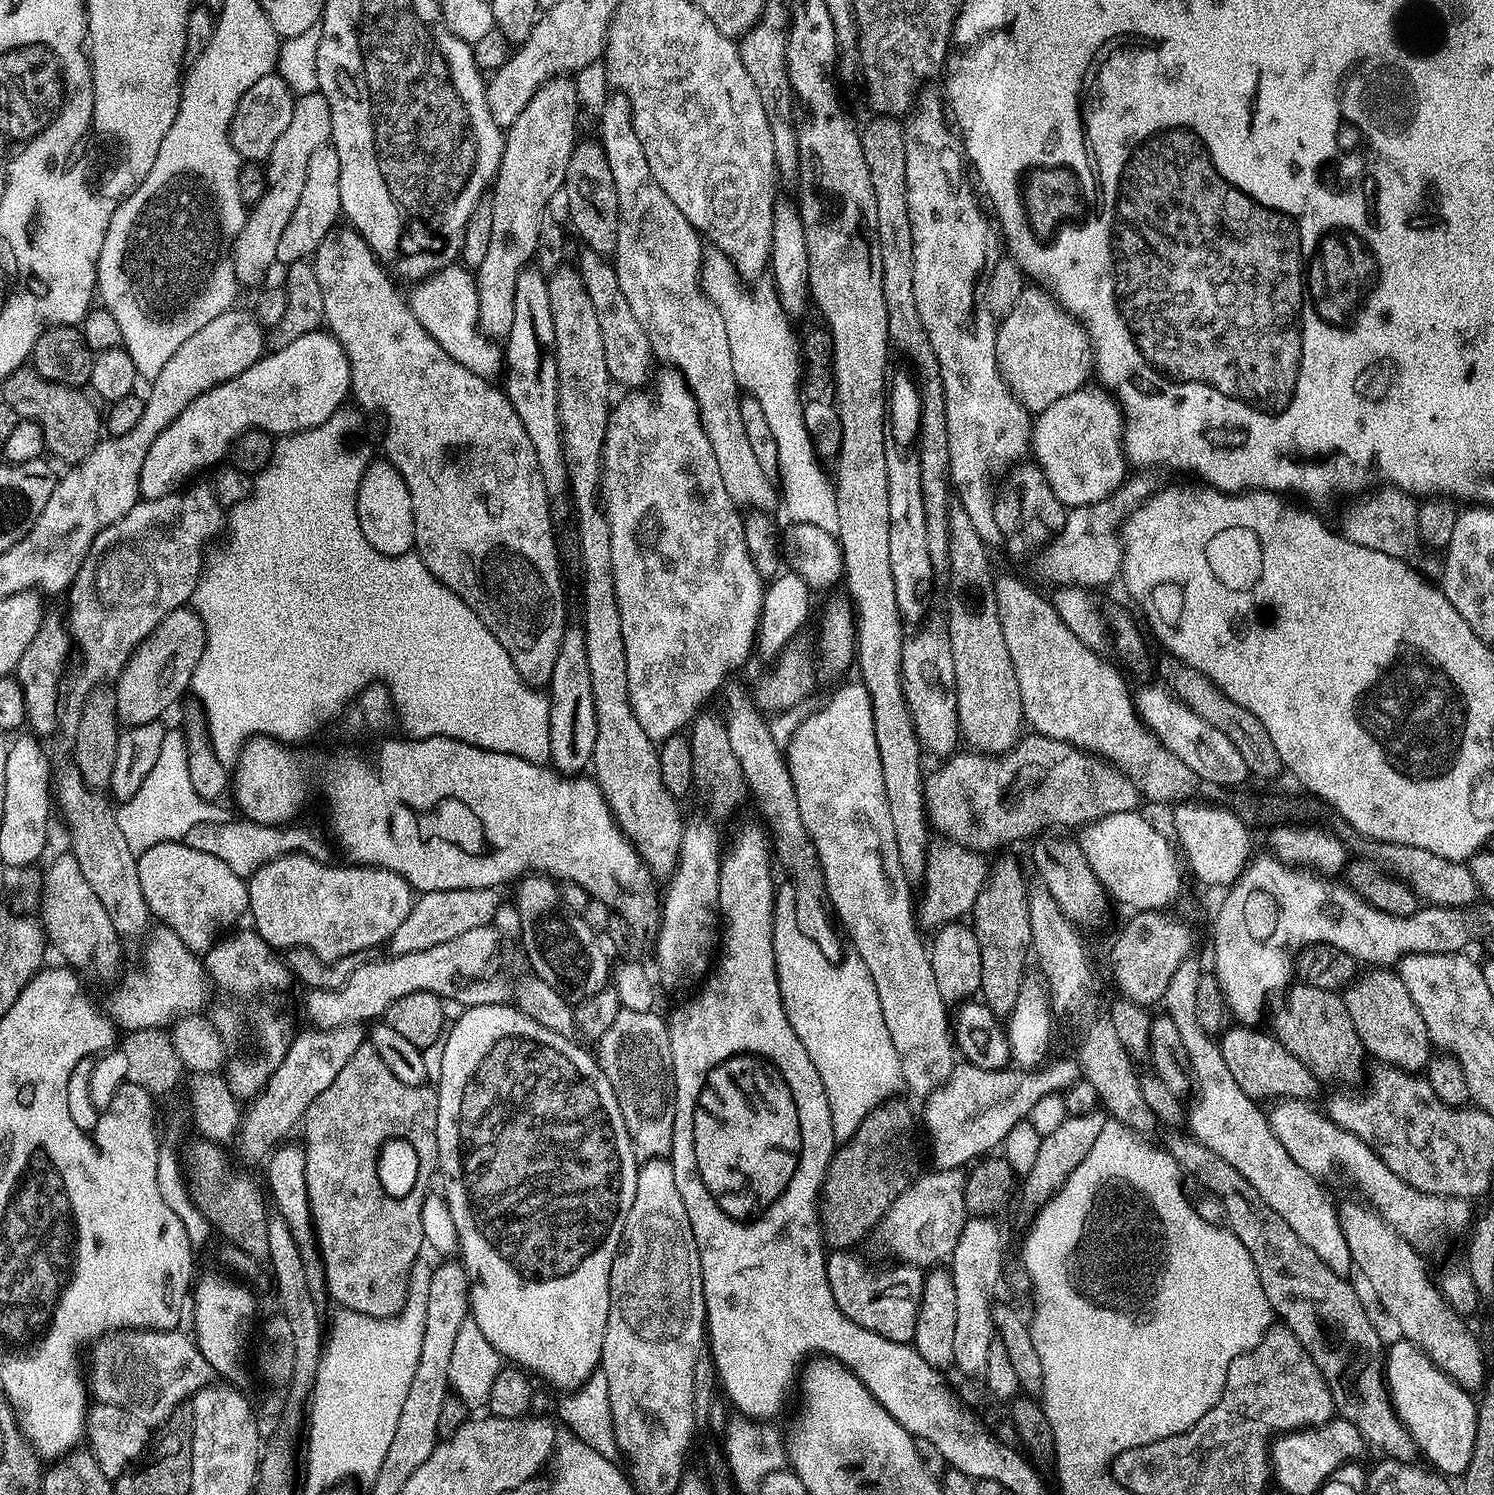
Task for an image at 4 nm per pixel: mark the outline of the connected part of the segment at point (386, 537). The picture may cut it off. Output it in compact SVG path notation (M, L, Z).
M386 458L373 459L360 480L356 495L356 513L362 534L378 554L406 556L414 548L414 506L410 506L410 490L402 482L402 474Z

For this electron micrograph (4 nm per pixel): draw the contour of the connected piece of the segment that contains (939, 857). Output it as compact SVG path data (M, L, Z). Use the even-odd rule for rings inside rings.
M943 838L929 843L928 861L924 871L922 887L924 893L918 896L918 924L921 929L937 930L952 921L963 921L976 905L980 891L988 883L990 864L981 853L973 848L963 848Z

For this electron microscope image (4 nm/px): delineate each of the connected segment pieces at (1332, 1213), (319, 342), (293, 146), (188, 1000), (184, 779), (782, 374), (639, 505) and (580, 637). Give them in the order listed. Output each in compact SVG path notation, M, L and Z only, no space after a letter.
M1190 958L1174 970L1174 978L1170 978L1170 986L1166 986L1166 994L1162 1001L1163 1011L1178 1026L1182 1034L1182 1046L1186 1046L1188 1061L1192 1067L1194 1095L1186 1108L1186 1128L1193 1140L1202 1146L1214 1150L1218 1158L1226 1158L1254 1190L1258 1190L1258 1198L1334 1270L1334 1274L1347 1277L1353 1271L1350 1246L1346 1246L1346 1238L1342 1238L1342 1226L1338 1222L1337 1205L1332 1204L1330 1197L1317 1177L1311 1176L1274 1138L1268 1125L1263 1107L1251 1100L1238 1087L1238 1082L1230 1075L1226 1061L1222 1058L1219 1043L1202 1026L1198 1026L1198 978L1202 965L1196 958Z
M317 330L302 334L302 338L294 338L294 342L261 356L254 366L242 370L242 374L198 394L198 398L194 398L194 402L190 402L190 406L186 406L186 410L182 410L182 414L178 414L178 418L174 418L174 422L158 434L158 438L154 438L150 450L146 450L146 460L142 462L138 478L141 497L153 500L181 491L191 481L188 479L198 475L203 468L215 469L223 461L220 459L229 455L237 438L247 432L267 432L273 438L292 438L297 432L322 426L322 422L326 422L326 418L330 418L330 414L347 401L344 399L349 399L351 390L350 362L346 358L346 350L342 350L331 332Z
M318 90L305 96L296 96L290 123L286 126L286 131L278 137L278 142L274 142L274 150L270 150L266 161L266 190L260 201L251 205L248 221L236 235L236 243L232 246L230 260L234 265L234 275L241 285L265 283L263 280L268 267L277 263L276 251L278 241L282 239L282 230L286 230L286 222L290 222L290 214L294 214L302 198L302 186L306 186L306 166L310 162L310 154L325 147L331 139L330 102L326 102L326 98Z
M157 923L147 933L147 940L140 968L133 972L125 971L119 981L120 988L114 989L108 996L106 1015L115 1027L117 1024L124 1028L125 1033L137 1032L143 1028L163 1029L179 1017L199 1013L203 1009L200 1007L204 1003L207 1005L210 1000L210 981L201 957L190 951L172 928Z
M183 735L166 738L162 742L162 750L158 754L150 774L146 774L146 782L142 782L138 794L134 798L123 801L116 808L118 827L130 845L130 850L137 854L150 850L150 846L158 846L171 840L180 842L194 826L205 823L204 808L206 801L194 792L190 784L187 769L187 742Z
M708 250L704 253L704 260L700 263L700 285L704 288L704 293L710 298L710 302L714 302L714 306L718 310L718 314L722 314L722 322L726 322L726 338L730 338L730 358L734 362L734 378L736 383L740 385L741 389L747 395L758 398L758 403L762 405L762 410L766 414L766 423L770 425L770 431L774 434L774 442L778 442L778 466L780 467L780 474L778 477L778 488L782 493L782 508L788 511L788 520L798 524L809 524L810 526L818 526L818 530L826 530L833 534L838 530L838 502L836 501L836 486L835 483L824 473L825 465L816 456L815 446L812 445L811 436L806 428L806 422L803 421L803 406L800 399L800 380L801 380L801 345L798 343L797 333L792 333L793 321L790 319L784 307L781 306L779 298L775 291L768 290L768 292L747 292L745 281L741 280L736 268L730 262L730 258L726 254L715 250Z
M664 366L655 373L654 385L656 389L653 392L649 390L632 390L620 401L615 401L614 407L608 413L608 426L606 428L606 442L604 443L604 473L600 476L600 499L604 510L604 517L610 522L610 562L612 563L612 577L614 578L614 594L618 598L618 614L622 618L622 646L626 648L626 686L630 686L630 706L634 706L634 718L638 718L642 730L646 730L646 734L654 742L662 742L668 736L677 735L681 730L687 729L692 721L696 719L698 713L705 707L704 704L712 695L719 693L723 689L728 676L735 668L740 668L748 660L748 655L754 652L756 648L756 631L760 625L760 615L762 614L762 602L764 601L764 590L766 587L765 577L754 566L754 562L750 558L750 550L746 546L746 538L744 537L744 520L742 519L741 509L730 498L730 494L726 494L726 486L722 482L722 470L718 470L718 462L714 459L714 446L710 442L710 438L706 438L706 430L700 421L700 408L696 405L694 394L688 388L688 383L684 380L684 375L677 372L671 366Z
M569 627L562 638L562 646L558 646L558 659L554 662L554 674L546 686L546 695L550 706L550 764L557 772L580 774L592 762L594 742L598 742L598 714L594 712L594 686L590 684L589 659L586 658L586 642L583 627Z

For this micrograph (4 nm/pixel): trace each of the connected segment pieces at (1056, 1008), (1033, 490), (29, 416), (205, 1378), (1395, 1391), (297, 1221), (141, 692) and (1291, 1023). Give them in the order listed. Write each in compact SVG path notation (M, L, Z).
M1040 886L1038 890L1029 891L1028 905L1030 906L1030 934L1032 935L1032 952L1038 959L1044 963L1044 968L1048 971L1048 980L1046 979L1046 988L1050 993L1050 1007L1057 1017L1069 1016L1070 1019L1078 1022L1082 1020L1082 1034L1080 1036L1080 1052L1078 1059L1081 1068L1084 1071L1083 1079L1094 1086L1097 1097L1102 1101L1109 1117L1116 1120L1119 1124L1125 1124L1130 1131L1137 1134L1148 1134L1158 1128L1158 1121L1154 1110L1146 1106L1146 1098L1142 1098L1142 1086L1140 1085L1140 1076L1136 1072L1134 1061L1129 1056L1128 1051L1118 1042L1118 1034L1114 1034L1111 1015L1105 1011L1090 1012L1094 996L1092 994L1092 968L1088 965L1088 956L1084 953L1084 940L1076 925L1071 924L1062 914L1058 902L1049 894L1047 888Z
M1021 462L1005 476L1008 477L1005 478L1004 485L999 485L996 494L996 521L1004 533L1006 548L1012 552L1035 553L1036 544L1044 546L1063 532L1068 513L1064 504L1058 502L1054 490L1050 490L1046 474L1042 474L1034 462Z
M31 366L20 368L14 374L7 376L2 381L4 388L3 403L14 406L14 410L22 420L32 420L44 435L44 447L49 453L53 452L60 460L65 460L65 465L75 466L89 456L96 449L97 444L102 439L102 412L95 408L86 397L83 396L81 389L76 386L66 384L56 384L52 380L42 378L37 374L36 369Z
M117 1328L101 1336L91 1345L92 1361L86 1364L86 1387L91 1399L98 1404L114 1406L125 1416L142 1422L149 1430L161 1427L170 1414L185 1402L191 1401L198 1390L213 1383L214 1373L210 1362L202 1358L195 1339L191 1335L183 1336L183 1331L155 1332L149 1328Z
M1403 1338L1397 1341L1387 1345L1384 1360L1392 1409L1414 1438L1419 1455L1425 1456L1435 1471L1448 1478L1463 1477L1470 1466L1470 1454L1474 1454L1477 1401L1472 1401L1473 1393L1460 1388L1422 1349Z
M284 1142L272 1149L267 1157L266 1165L268 1164L268 1188L270 1200L276 1203L279 1219L286 1222L286 1226L290 1230L290 1234L294 1238L294 1242L298 1246L298 1250L302 1256L302 1266L306 1274L306 1286L309 1287L310 1294L317 1302L323 1301L326 1296L324 1286L324 1267L320 1261L320 1250L316 1247L316 1229L312 1227L312 1215L310 1214L310 1202L306 1194L306 1158L304 1157L303 1147L299 1143L288 1144L292 1142Z
M185 606L178 610L170 610L170 614L166 614L166 618L162 618L162 622L158 622L156 629L136 647L136 652L128 659L120 676L114 682L116 716L121 725L133 728L139 724L160 720L167 708L174 707L179 702L180 695L191 689L194 670L198 666L198 658L202 658L202 650L205 646L206 630L196 609Z
M1296 982L1287 989L1284 998L1284 1005L1272 1016L1271 1035L1275 1036L1278 1042L1282 1042L1282 1046L1286 1046L1286 1050L1290 1050L1290 1054L1294 1054L1294 1058L1298 1058L1298 1062L1302 1062L1302 1066L1306 1066L1306 1070L1310 1070L1310 1074L1314 1074L1317 1081L1324 1083L1325 1080L1326 1083L1332 1084L1337 1080L1340 1083L1337 1085L1340 1086L1359 1085L1366 1076L1366 1053L1364 1043L1358 1038L1358 1030L1354 1030L1354 1022L1350 1022L1350 1010L1346 1010L1343 995Z

